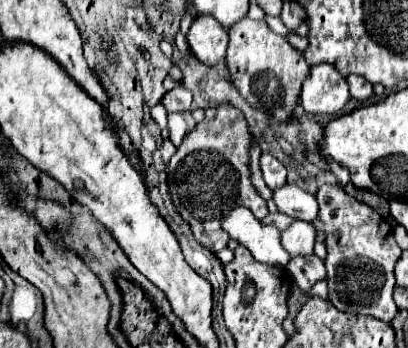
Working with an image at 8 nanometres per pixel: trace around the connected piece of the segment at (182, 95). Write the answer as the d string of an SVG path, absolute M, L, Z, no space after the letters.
M179 82L175 88L167 90L161 98L161 104L167 112L187 112L191 108L191 92Z

